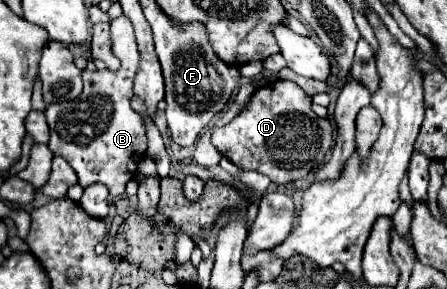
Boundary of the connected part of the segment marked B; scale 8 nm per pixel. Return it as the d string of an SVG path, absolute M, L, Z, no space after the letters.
M125 16L111 22L111 40L111 50L121 60L121 68L117 72L85 70L83 94L73 102L47 106L45 116L51 130L47 146L55 156L61 156L71 164L77 172L79 184L85 188L101 182L109 188L111 196L121 196L125 192L125 184L135 176L137 164L143 160L139 156L147 150L147 138L141 116L131 108L133 80L139 70L139 50L133 26Z

